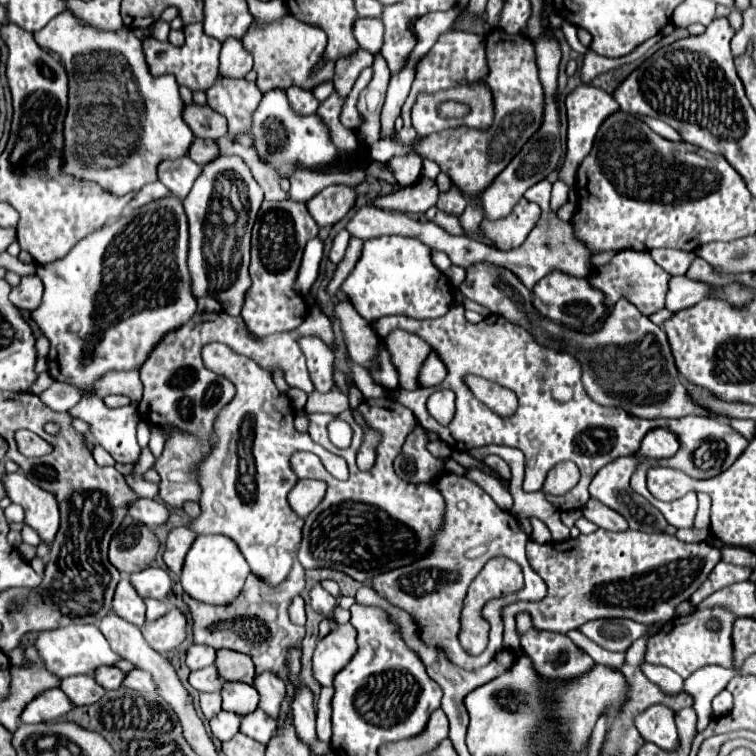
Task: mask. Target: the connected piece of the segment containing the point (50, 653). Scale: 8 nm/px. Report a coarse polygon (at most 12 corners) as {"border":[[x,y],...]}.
{"border":[[70,624],[35,640],[61,678],[93,674],[119,656],[94,624]]}

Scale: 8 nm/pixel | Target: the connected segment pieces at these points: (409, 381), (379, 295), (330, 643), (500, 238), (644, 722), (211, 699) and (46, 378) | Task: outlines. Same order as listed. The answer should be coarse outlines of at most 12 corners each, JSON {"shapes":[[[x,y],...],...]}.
{"shapes":[[[409,332],[385,338],[399,386],[419,388],[431,346]],[[407,236],[365,240],[341,290],[369,324],[445,316],[451,282]],[[339,624],[317,642],[313,678],[333,686],[355,652],[355,628]],[[519,200],[503,220],[483,220],[479,234],[497,250],[523,244],[541,208]],[[649,706],[635,718],[647,742],[663,750],[679,744],[675,712]],[[203,692],[199,696],[205,718],[221,712],[221,694]],[[41,372],[31,386],[33,394],[41,394],[53,384],[49,372]]]}

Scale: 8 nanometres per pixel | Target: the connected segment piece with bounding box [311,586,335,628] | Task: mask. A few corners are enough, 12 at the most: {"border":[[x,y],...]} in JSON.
{"border":[[321,586],[311,590],[311,606],[335,626],[335,598]]}

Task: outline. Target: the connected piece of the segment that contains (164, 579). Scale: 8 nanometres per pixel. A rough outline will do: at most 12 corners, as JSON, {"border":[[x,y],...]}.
{"border":[[151,566],[129,576],[139,596],[165,598],[171,578]]}

